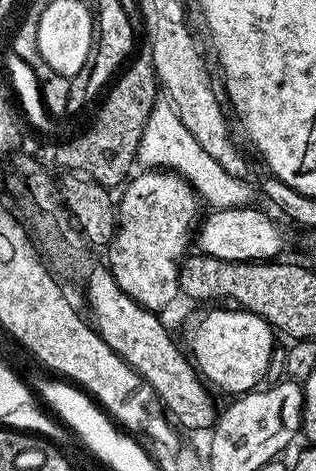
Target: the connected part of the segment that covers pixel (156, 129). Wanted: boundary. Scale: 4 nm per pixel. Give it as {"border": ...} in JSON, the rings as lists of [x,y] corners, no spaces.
{"border":[[[165,98],[157,100],[154,103],[152,114],[148,114],[148,122],[144,126],[144,134],[140,138],[137,163],[140,166],[142,164],[142,168],[146,170],[165,170],[183,176],[196,194],[205,203],[207,201],[210,204],[209,207],[215,211],[220,209],[247,207],[253,203],[252,198],[254,192],[256,196],[255,187],[253,190],[249,185],[249,181],[230,176],[211,156],[205,153],[204,149],[200,147],[200,142],[196,142],[196,138],[192,138],[192,134],[184,127],[184,122],[180,122],[176,110],[170,107],[169,100]]]}

